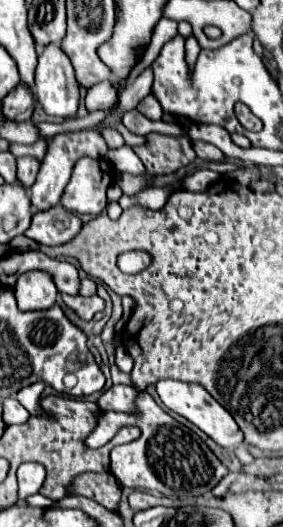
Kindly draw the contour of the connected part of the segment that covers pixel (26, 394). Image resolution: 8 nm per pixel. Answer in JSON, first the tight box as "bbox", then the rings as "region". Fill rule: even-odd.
{"bbox":[17,383,49,417],"region":[[[33,383],[33,385],[29,385],[17,393],[17,401],[21,401],[21,405],[27,407],[31,417],[49,417],[49,413],[41,411],[41,407],[39,407],[43,387],[45,387],[43,383]]]}

